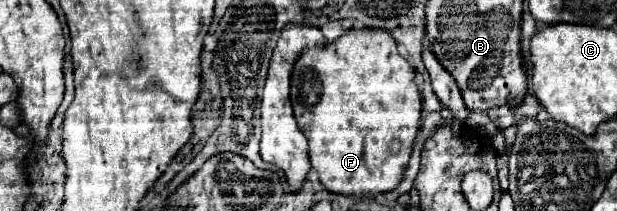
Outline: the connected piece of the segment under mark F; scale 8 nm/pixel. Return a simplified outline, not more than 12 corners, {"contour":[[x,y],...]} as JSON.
{"contour":[[391,31],[301,51],[291,105],[327,191],[403,179],[421,93]]}

